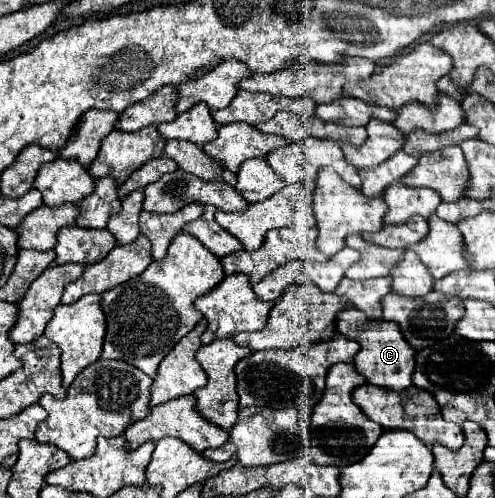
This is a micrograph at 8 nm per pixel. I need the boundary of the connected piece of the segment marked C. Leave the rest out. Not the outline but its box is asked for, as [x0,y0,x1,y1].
[338,308,416,392]

